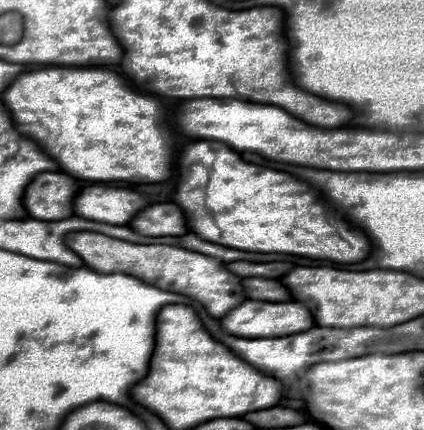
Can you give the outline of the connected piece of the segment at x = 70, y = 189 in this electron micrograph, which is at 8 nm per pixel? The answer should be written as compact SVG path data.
M46 171L36 175L24 191L24 207L30 217L44 221L60 221L72 215L72 201L78 183L62 171Z

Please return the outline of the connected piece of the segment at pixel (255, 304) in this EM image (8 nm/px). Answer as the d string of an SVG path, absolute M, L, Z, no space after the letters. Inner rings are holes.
M246 299L244 303L240 303L240 307L228 311L228 315L220 319L220 325L226 333L236 337L280 337L280 335L294 335L294 333L308 331L310 327L314 327L314 319L310 311L296 301L268 303L268 301Z

